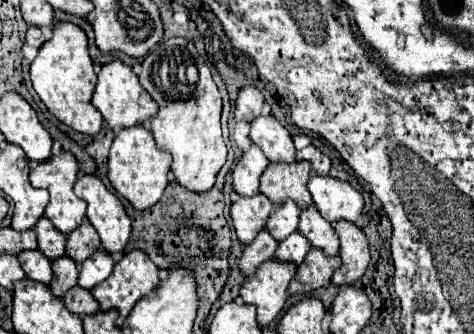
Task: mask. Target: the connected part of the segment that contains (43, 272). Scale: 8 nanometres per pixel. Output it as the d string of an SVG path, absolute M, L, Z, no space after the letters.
M38 250L34 252L20 252L18 262L22 266L22 270L26 272L26 278L42 282L42 284L50 284L52 280L52 268L50 268L50 260L44 260L44 256L40 256Z

